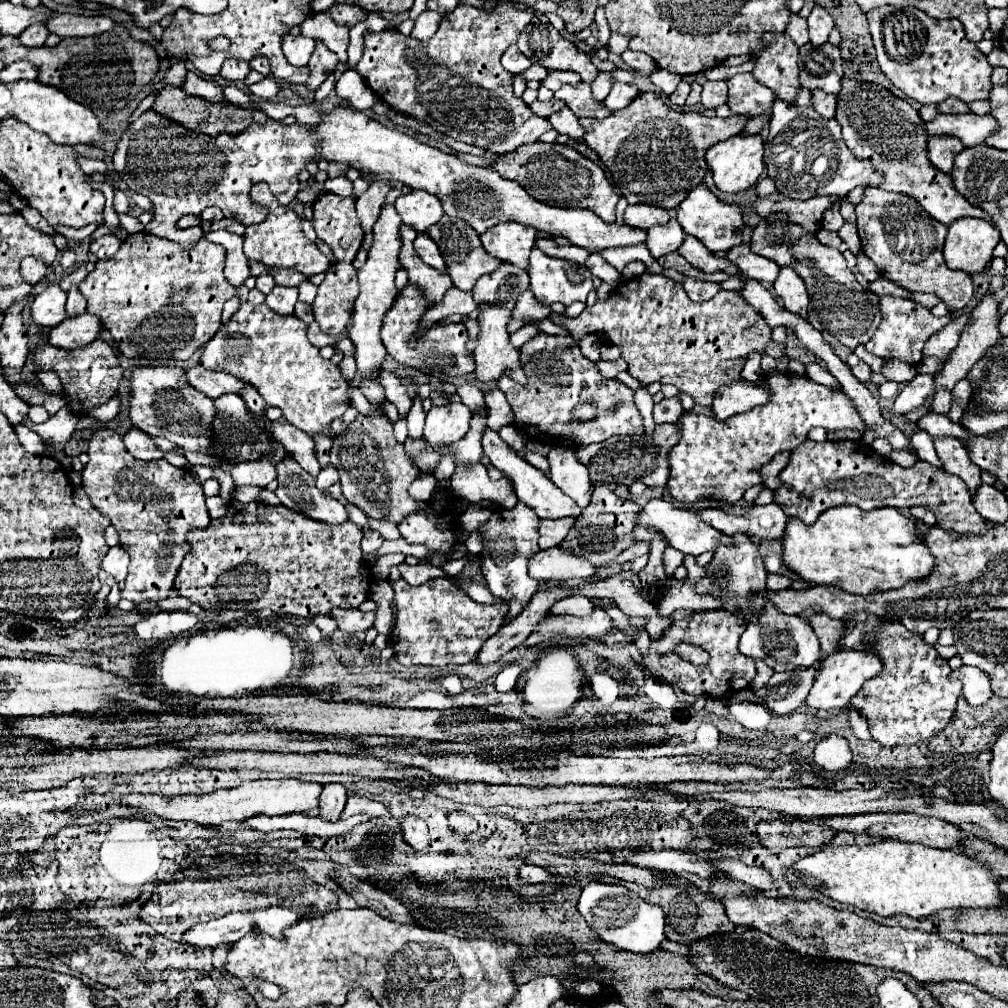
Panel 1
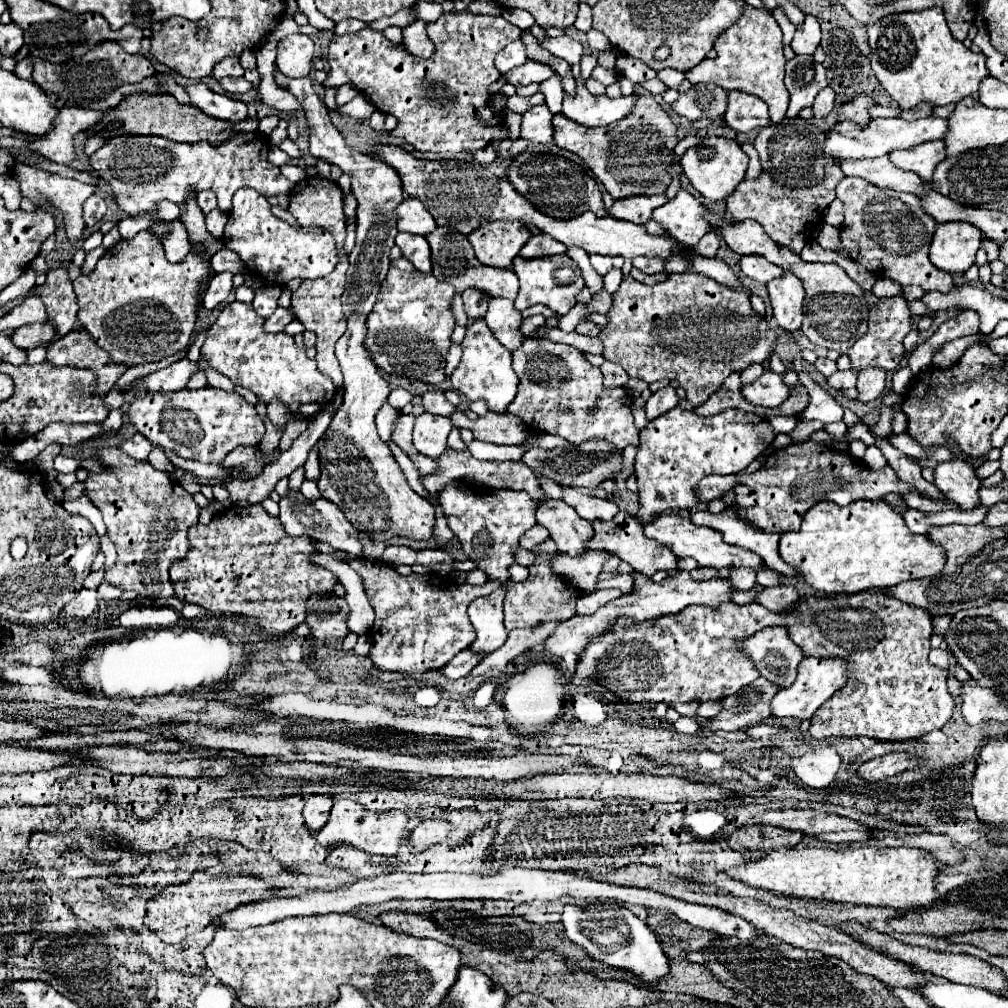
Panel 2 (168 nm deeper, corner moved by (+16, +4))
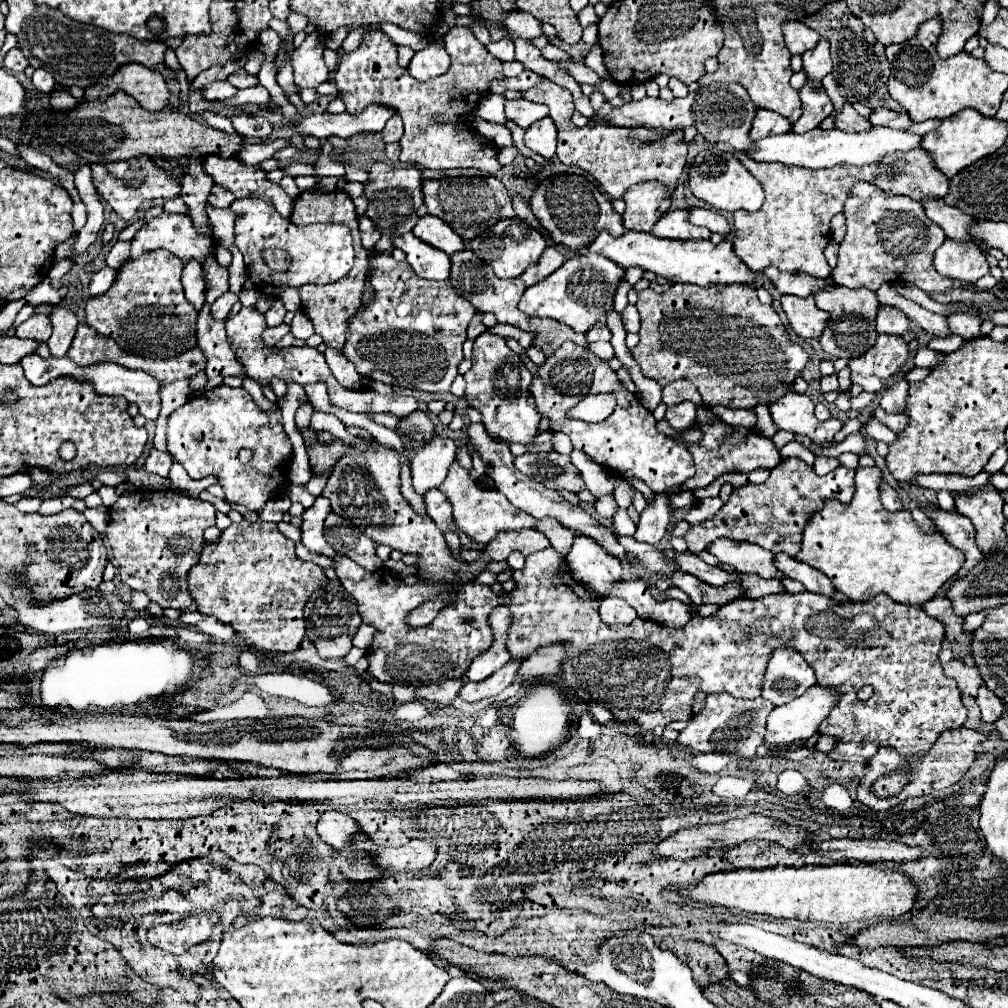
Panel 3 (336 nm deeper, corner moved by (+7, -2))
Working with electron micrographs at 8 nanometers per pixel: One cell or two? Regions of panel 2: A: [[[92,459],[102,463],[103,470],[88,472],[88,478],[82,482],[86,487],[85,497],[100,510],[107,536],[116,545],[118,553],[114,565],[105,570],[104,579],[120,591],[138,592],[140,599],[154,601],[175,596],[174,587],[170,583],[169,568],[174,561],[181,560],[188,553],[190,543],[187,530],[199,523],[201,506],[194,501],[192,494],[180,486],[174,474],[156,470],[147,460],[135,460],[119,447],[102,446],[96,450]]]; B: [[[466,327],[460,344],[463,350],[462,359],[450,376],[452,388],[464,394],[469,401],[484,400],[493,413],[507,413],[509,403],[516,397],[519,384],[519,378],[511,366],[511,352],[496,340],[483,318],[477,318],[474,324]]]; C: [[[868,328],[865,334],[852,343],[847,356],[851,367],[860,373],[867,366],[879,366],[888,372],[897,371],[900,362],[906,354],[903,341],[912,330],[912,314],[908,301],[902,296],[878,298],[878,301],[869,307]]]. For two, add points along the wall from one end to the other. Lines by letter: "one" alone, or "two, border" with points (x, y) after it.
A: one
B: one
C: one

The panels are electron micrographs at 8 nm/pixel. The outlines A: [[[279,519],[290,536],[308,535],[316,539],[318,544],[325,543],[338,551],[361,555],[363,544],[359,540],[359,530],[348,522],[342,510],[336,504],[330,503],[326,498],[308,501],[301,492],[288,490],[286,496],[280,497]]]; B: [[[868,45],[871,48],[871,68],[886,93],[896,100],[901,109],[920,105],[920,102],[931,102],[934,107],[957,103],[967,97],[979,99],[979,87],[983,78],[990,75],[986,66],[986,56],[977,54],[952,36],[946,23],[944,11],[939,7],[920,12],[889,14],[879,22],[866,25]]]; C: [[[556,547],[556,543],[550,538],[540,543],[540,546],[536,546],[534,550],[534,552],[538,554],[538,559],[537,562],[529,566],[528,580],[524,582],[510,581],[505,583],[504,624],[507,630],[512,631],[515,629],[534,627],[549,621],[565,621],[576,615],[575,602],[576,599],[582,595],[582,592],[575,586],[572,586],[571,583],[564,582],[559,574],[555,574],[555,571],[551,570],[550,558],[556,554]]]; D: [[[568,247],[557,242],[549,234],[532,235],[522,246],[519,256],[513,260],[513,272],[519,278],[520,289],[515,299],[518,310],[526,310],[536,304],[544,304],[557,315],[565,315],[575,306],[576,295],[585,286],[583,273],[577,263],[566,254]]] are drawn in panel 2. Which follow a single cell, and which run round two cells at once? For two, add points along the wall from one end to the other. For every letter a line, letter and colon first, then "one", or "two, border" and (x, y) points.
A: one
B: one
C: one
D: two, border (565, 254), (539, 257), (523, 257), (519, 255)

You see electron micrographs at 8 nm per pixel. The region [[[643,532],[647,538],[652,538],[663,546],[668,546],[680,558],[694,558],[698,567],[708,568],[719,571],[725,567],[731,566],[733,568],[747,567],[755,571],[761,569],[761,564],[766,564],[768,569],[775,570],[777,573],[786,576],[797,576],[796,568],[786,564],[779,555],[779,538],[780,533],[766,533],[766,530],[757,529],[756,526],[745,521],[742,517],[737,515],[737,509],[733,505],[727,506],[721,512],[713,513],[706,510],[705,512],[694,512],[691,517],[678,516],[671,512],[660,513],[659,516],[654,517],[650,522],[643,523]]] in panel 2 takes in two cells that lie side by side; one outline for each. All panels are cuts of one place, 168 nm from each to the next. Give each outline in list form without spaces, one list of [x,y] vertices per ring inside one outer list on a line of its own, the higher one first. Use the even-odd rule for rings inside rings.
[[[733,505],[727,506],[721,512],[694,512],[690,520],[696,526],[707,526],[723,535],[724,542],[750,550],[762,558],[768,569],[786,576],[797,576],[796,568],[786,564],[779,555],[780,533],[766,533],[766,530],[745,521],[737,515]]]
[[[671,512],[660,513],[659,516],[654,517],[650,522],[643,523],[643,532],[647,538],[652,538],[663,546],[668,546],[680,558],[694,558],[698,567],[708,568],[719,571],[725,567],[731,566],[733,568],[747,567],[755,571],[761,569],[763,564],[762,558],[758,554],[745,550],[740,546],[735,546],[724,542],[723,535],[717,530],[712,530],[707,526],[696,526],[690,517],[678,516]]]

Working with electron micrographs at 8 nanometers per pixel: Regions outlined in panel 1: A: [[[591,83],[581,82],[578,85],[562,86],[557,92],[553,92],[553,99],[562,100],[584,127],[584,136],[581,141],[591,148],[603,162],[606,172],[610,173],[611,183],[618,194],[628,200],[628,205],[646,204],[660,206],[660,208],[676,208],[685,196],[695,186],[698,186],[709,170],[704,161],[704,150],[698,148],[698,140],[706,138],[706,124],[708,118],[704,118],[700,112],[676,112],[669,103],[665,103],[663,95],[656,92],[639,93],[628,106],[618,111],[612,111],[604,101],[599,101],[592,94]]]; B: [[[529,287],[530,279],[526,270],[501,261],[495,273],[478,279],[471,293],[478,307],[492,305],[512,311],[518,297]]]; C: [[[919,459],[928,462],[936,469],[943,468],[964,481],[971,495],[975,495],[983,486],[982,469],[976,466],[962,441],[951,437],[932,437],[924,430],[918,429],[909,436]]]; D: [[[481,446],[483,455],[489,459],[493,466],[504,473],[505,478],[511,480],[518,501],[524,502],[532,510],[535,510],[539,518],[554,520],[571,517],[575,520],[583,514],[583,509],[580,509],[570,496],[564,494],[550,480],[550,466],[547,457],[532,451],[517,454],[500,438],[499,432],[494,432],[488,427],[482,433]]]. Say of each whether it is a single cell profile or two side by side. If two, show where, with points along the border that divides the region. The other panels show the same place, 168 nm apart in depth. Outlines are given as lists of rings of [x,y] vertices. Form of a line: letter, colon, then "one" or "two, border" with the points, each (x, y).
A: two, border (613, 113), (603, 118), (585, 116), (579, 119)
B: one
C: two, border (933, 437), (932, 441), (935, 452), (943, 467)
D: two, border (522, 454), (531, 465), (549, 476)

